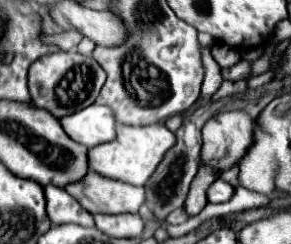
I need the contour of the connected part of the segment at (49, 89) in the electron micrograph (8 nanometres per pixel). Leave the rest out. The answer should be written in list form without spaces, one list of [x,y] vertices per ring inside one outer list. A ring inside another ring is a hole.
[[[62,50],[38,58],[30,66],[30,74],[28,74],[28,88],[32,102],[38,108],[44,108],[60,118],[80,112],[86,106],[94,104],[104,82],[106,82],[106,72],[92,56],[80,52],[62,52]]]

